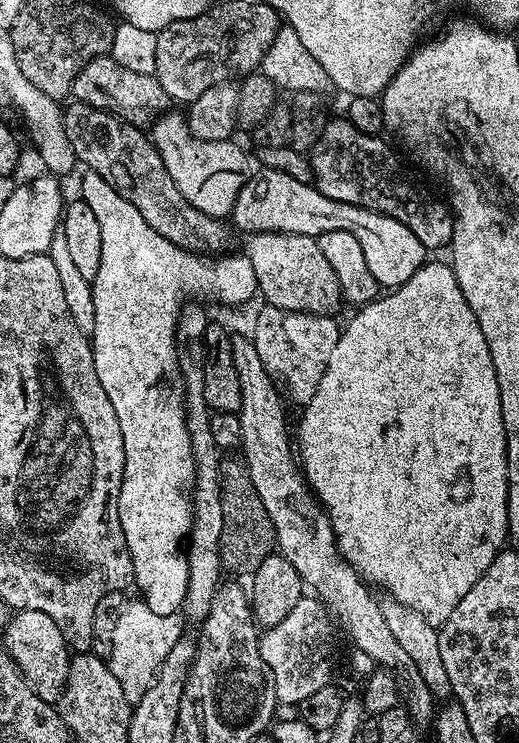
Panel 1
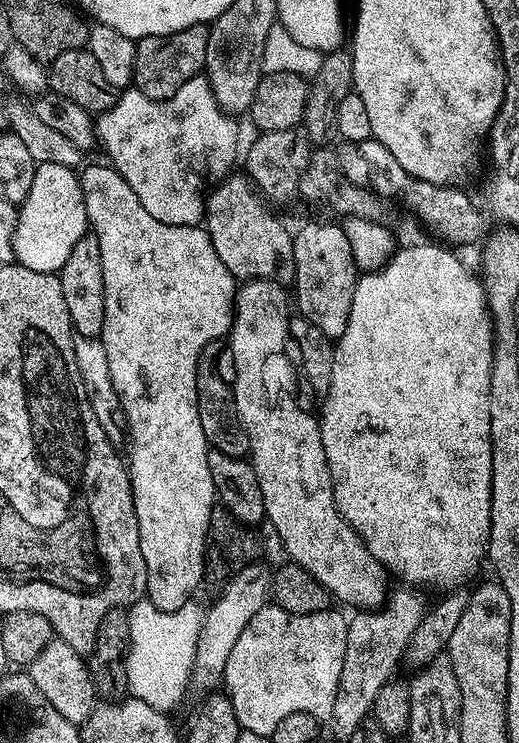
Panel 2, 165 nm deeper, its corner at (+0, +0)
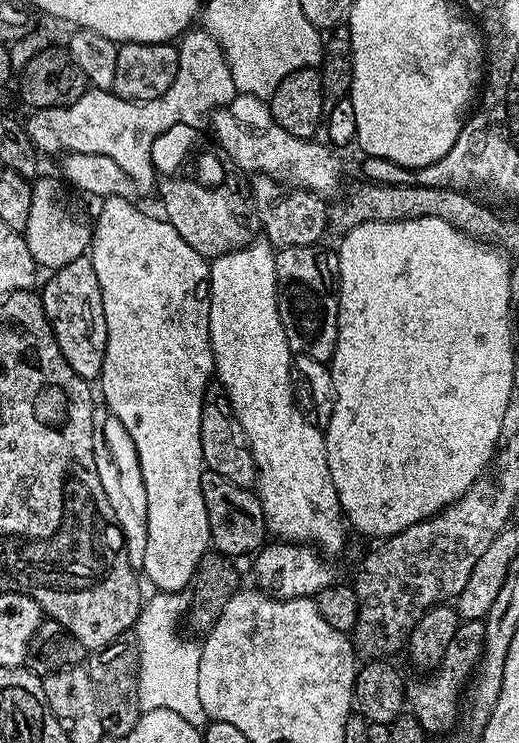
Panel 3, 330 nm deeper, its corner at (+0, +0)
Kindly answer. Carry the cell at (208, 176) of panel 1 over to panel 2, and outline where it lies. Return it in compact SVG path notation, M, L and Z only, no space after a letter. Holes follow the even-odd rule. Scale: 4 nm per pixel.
M201 74L187 80L184 85L177 90L176 95L168 99L154 100L146 98L135 86L121 91L111 107L95 117L94 136L98 144L104 147L105 154L109 156L107 159L110 161L111 167L115 168L118 174L122 174L122 178L126 178L126 182L130 182L130 190L134 190L134 194L138 194L138 202L142 202L142 206L146 206L147 212L149 212L153 218L158 218L158 222L166 222L170 226L199 225L204 219L204 206L206 203L202 192L200 196L200 179L202 179L203 176L223 178L235 169L232 167L235 166L238 156L238 126L233 120L235 119L229 115L229 113L223 112L218 106L207 75Z

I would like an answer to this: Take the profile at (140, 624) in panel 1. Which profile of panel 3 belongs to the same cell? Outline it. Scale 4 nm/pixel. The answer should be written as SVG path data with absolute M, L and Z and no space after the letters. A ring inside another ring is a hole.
M191 591L161 592L147 597L134 625L134 643L140 649L138 674L138 702L145 712L172 710L186 722L197 726L205 723L202 701L198 698L198 662L201 645L187 640L180 633L180 623L185 623L188 607L192 605Z

